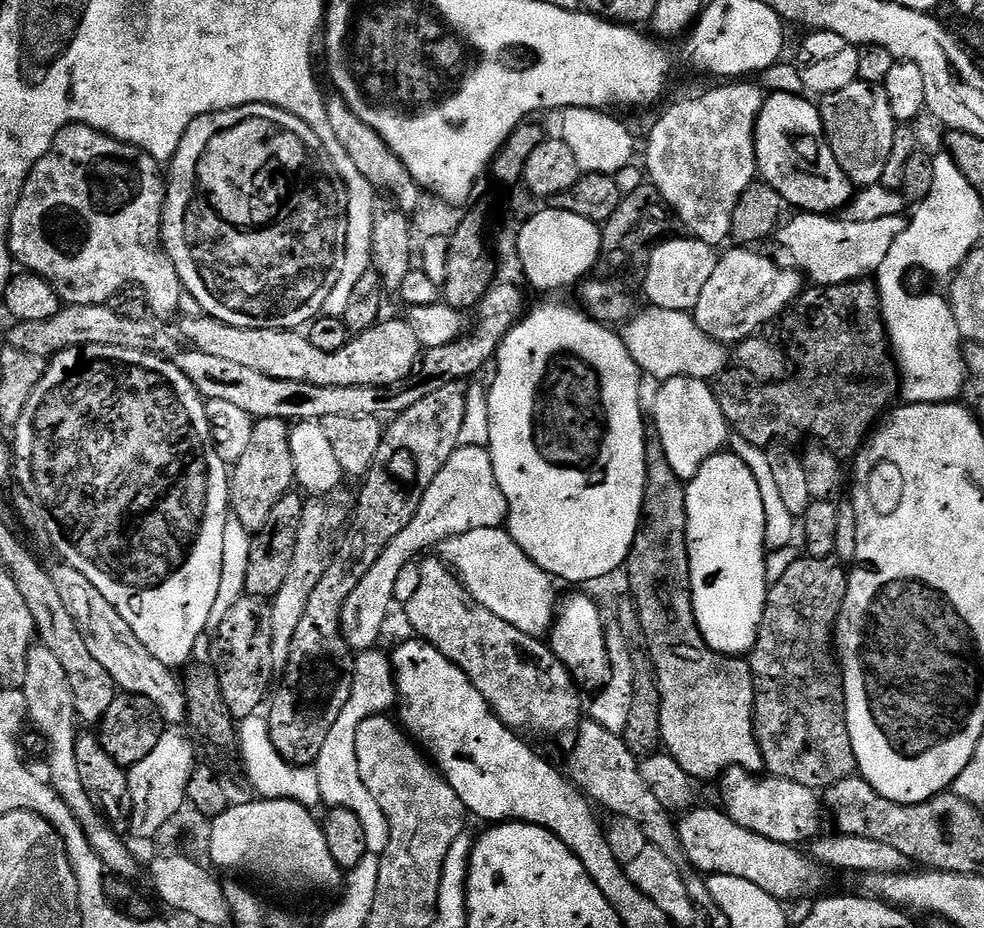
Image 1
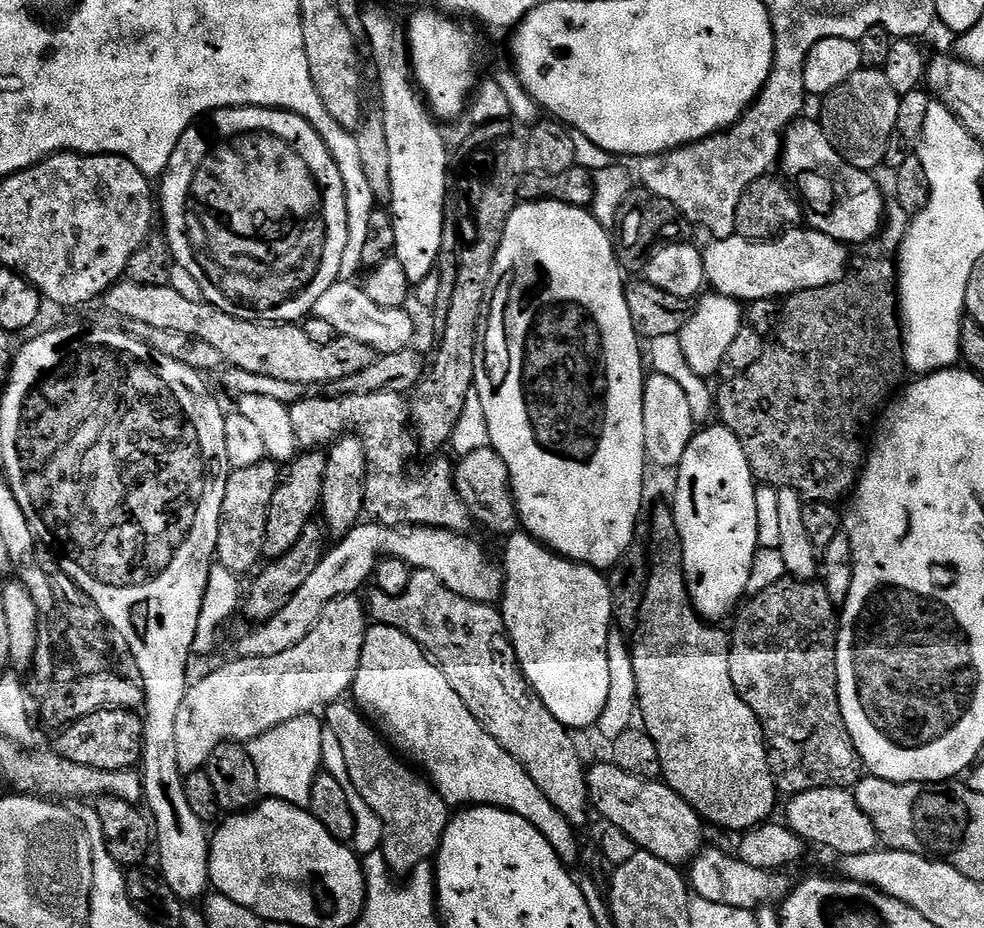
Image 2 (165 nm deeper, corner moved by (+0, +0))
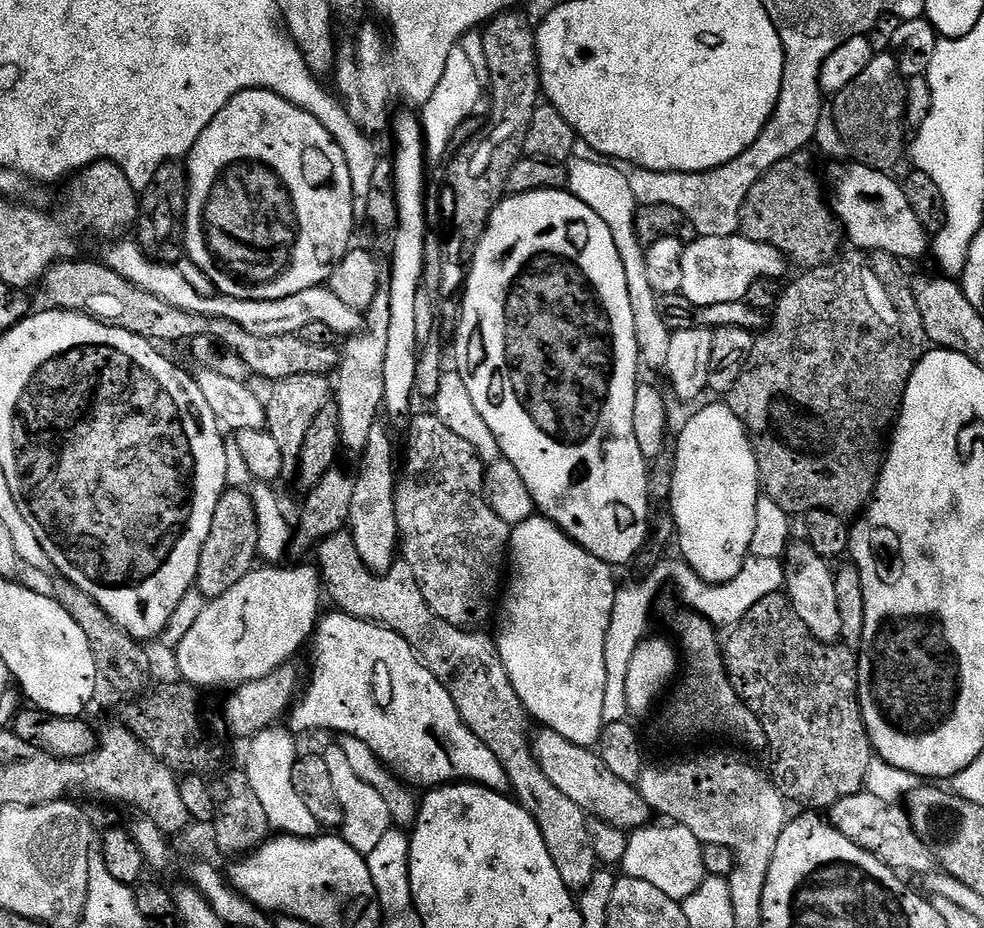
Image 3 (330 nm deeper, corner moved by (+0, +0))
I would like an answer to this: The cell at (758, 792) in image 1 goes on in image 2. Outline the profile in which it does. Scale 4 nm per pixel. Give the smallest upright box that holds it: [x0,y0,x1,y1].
[786,788,878,857]

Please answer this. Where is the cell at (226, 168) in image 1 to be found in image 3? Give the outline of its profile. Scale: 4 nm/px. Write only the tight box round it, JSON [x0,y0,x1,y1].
[184,88,358,300]

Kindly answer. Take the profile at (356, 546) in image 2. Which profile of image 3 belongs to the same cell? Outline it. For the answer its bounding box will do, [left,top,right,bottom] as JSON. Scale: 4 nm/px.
[175,566,322,690]

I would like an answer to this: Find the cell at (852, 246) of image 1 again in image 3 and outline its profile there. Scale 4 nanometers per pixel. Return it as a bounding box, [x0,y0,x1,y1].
[680,236,786,309]

